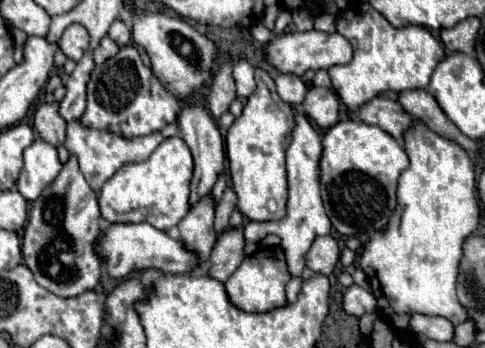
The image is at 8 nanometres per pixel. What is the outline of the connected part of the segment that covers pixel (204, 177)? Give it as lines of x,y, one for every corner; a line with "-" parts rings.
184,103
178,113
178,127
180,127
180,137
186,141
194,157
194,179
190,185
190,203
194,205
198,199
210,193
218,173
222,173
224,169
224,141
216,121
202,103

